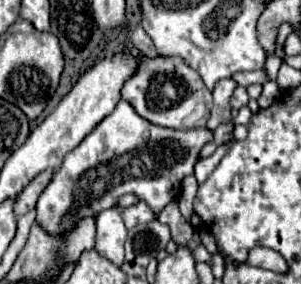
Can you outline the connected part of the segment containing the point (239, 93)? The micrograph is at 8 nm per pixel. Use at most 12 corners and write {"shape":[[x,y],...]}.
{"shape":[[237,86],[229,98],[233,110],[249,102],[247,90]]}

